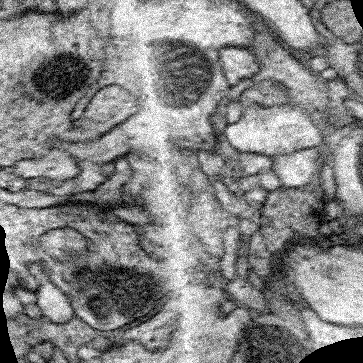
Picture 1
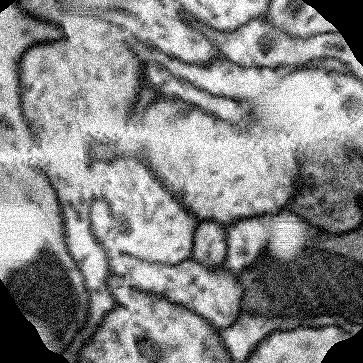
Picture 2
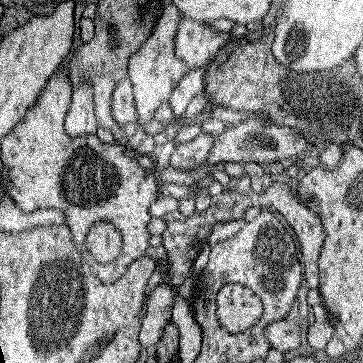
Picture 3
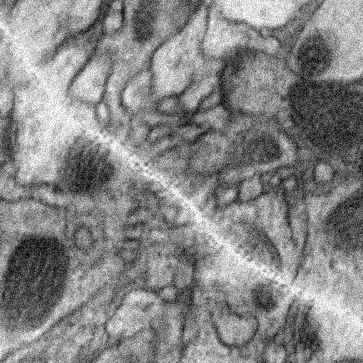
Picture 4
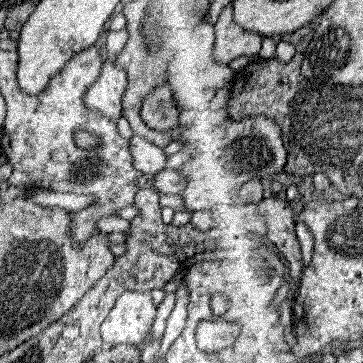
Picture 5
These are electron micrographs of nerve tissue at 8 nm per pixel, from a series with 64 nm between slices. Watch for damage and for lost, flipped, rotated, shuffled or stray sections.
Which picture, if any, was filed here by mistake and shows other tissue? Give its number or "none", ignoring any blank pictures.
2

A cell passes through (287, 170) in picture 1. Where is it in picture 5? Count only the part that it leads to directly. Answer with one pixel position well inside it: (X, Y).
(233, 42)

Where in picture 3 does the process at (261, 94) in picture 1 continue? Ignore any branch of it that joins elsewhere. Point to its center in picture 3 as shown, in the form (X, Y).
(124, 101)

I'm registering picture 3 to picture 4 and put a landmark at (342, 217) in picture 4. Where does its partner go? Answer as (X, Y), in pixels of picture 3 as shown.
(354, 194)

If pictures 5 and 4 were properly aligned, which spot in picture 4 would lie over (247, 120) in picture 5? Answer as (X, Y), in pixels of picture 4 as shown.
(247, 115)

